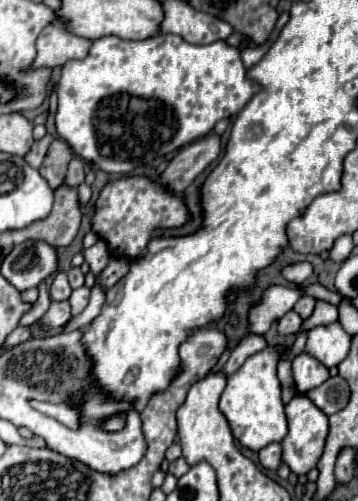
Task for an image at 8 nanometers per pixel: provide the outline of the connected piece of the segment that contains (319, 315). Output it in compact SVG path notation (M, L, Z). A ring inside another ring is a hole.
M317 301L313 315L303 321L303 327L301 327L299 333L311 331L311 329L317 327L317 325L329 325L329 323L333 323L333 321L337 319L337 315L339 315L339 313L337 313L337 307L335 307L335 305L331 305L331 303L327 303L327 301Z

